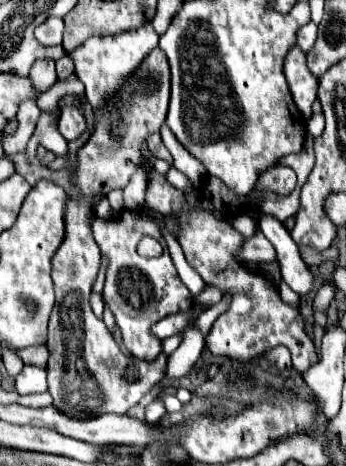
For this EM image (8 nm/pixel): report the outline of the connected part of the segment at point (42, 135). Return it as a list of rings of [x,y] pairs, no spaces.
[[[59,109],[55,113],[42,111],[41,117],[37,121],[37,129],[27,144],[28,159],[35,157],[38,147],[45,147],[47,151],[53,151],[55,155],[67,153],[67,141],[58,129],[59,117]]]

